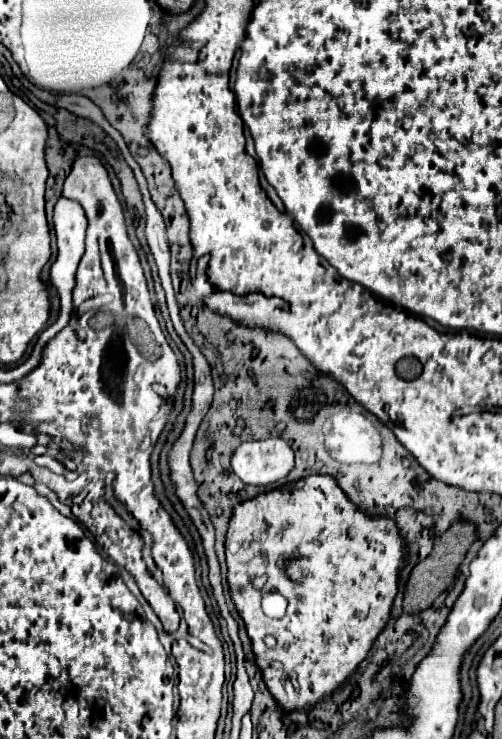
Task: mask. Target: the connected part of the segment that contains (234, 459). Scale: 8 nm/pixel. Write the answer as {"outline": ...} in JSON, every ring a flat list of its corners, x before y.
{"outline":[[284,439,244,441,230,457,232,471,246,485,268,485,294,469,294,453]]}

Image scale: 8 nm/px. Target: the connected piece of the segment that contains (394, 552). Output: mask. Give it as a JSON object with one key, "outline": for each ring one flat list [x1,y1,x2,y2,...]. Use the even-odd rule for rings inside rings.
{"outline":[[310,475,310,477,302,477,300,481,290,481,270,493,260,493,258,497,250,499,250,501,244,501,240,503,240,507,236,507,236,511,232,513,232,519,228,521,228,533,226,533,226,567,228,567,228,585,230,585,230,599,236,607,236,611,240,613,244,625,246,625,246,633,252,641,252,651,254,651,254,661,256,665,260,667,262,671,262,679,268,687,268,691,272,693,272,697,276,699,276,703,280,707,284,707,286,713,292,713,294,709,308,709,308,707,314,707,316,703,322,703,326,697,332,697,332,693,340,687,344,687,344,683,348,681,348,675,352,675,352,671,356,671,356,667,366,659,368,651,372,649,372,643,376,641,376,637,380,635,380,631,386,627,388,619,390,619,390,611,392,611,392,603,396,599,396,593,398,593,398,577,400,577,400,571,402,567,406,565,406,541,404,537,398,533,398,525,394,519,390,517,380,517,380,515,368,515,364,511,360,511,348,497,346,493,338,487,336,479,332,475],[290,563,290,573,284,573,284,567],[252,577,264,577,264,585,256,587,252,583],[268,591,280,591,282,595,286,595,288,599,288,611,282,619,270,619,262,613,262,607,260,607,260,599,264,593],[264,637,274,637,276,639,276,645,274,647,266,647,264,643],[274,659,274,661,280,661,282,667,280,669,272,669,268,665,268,661]]}

